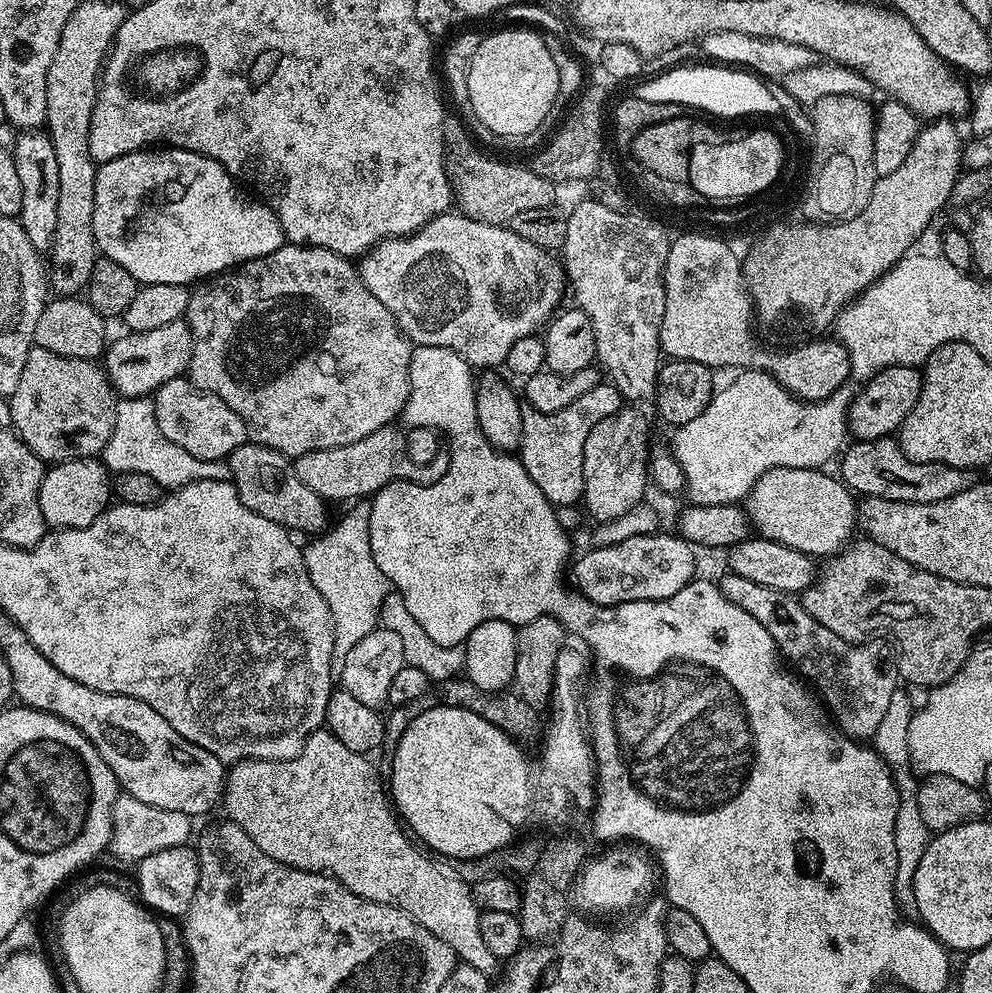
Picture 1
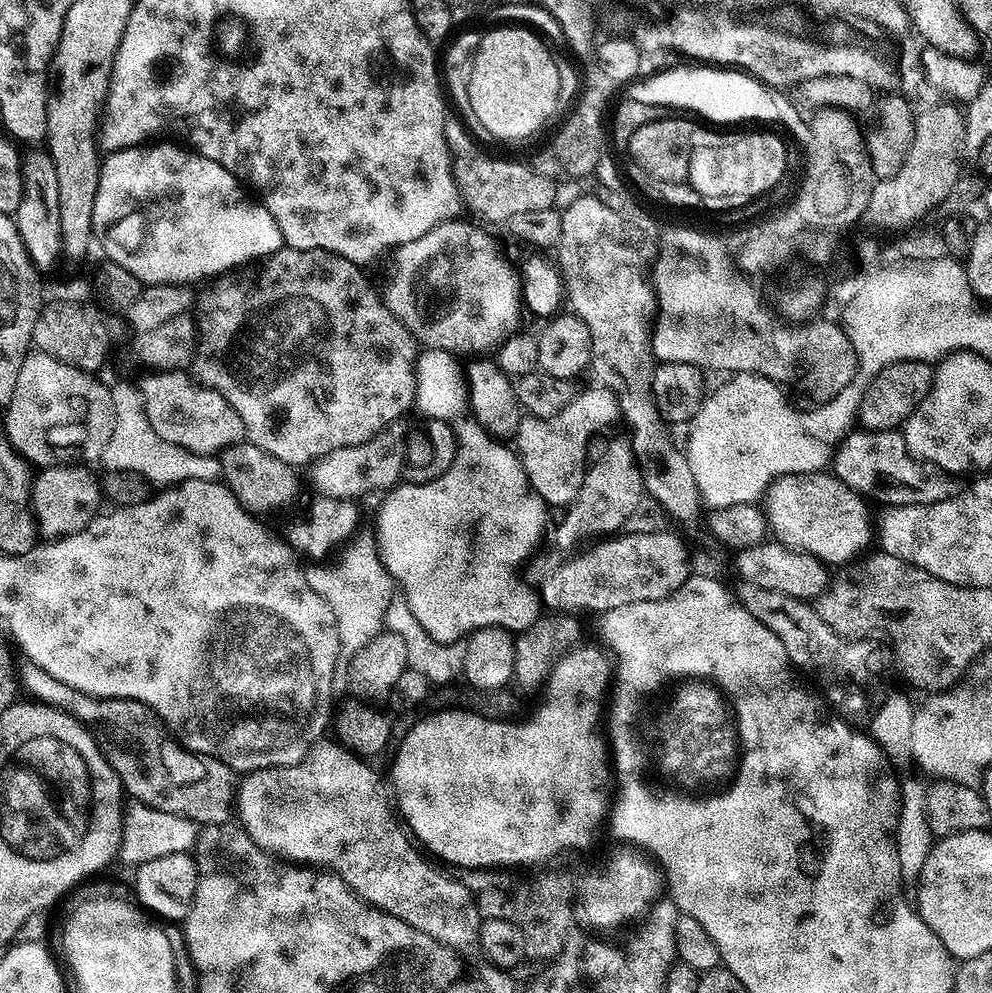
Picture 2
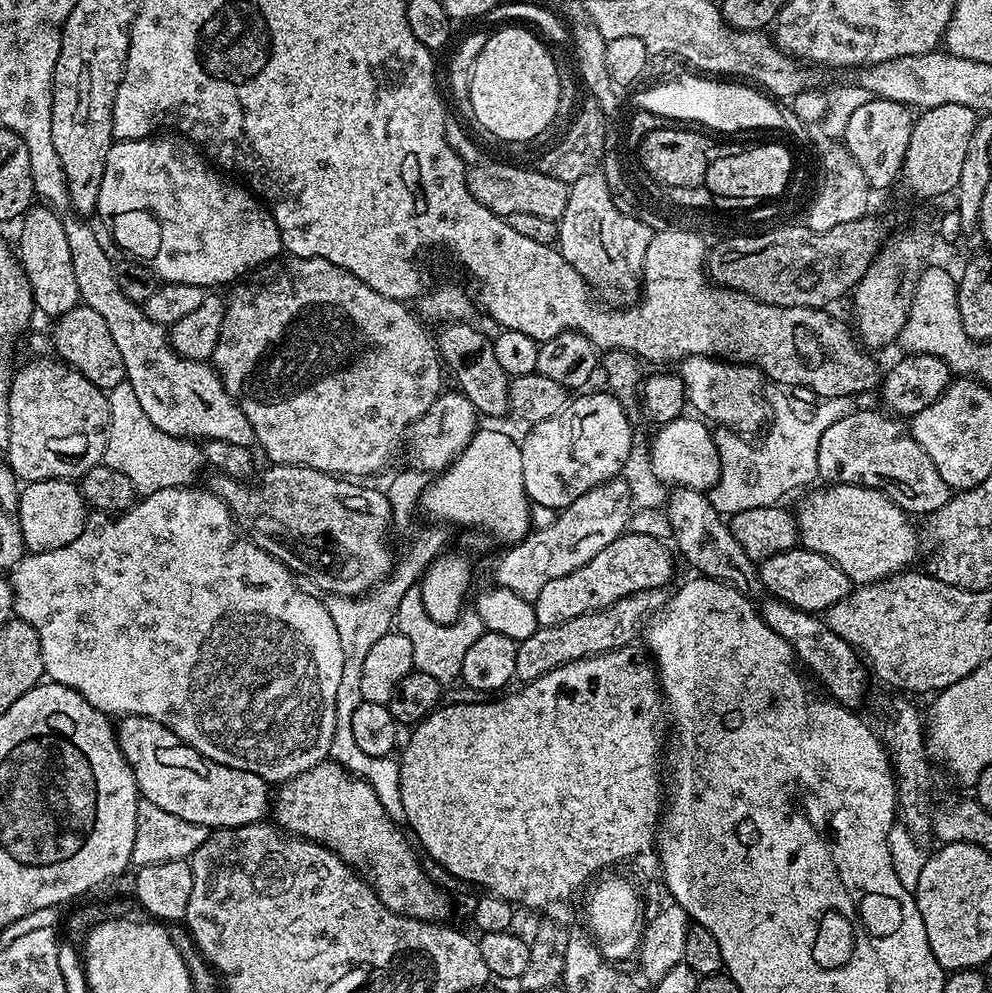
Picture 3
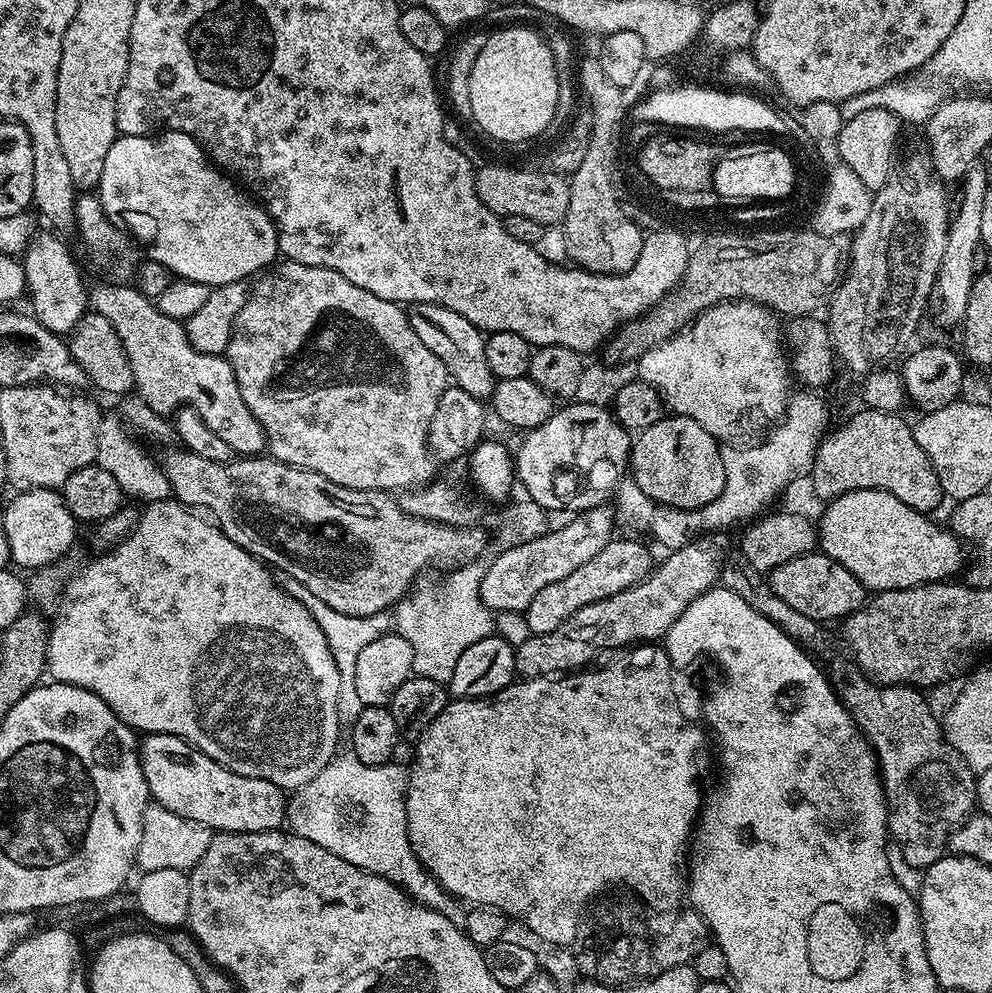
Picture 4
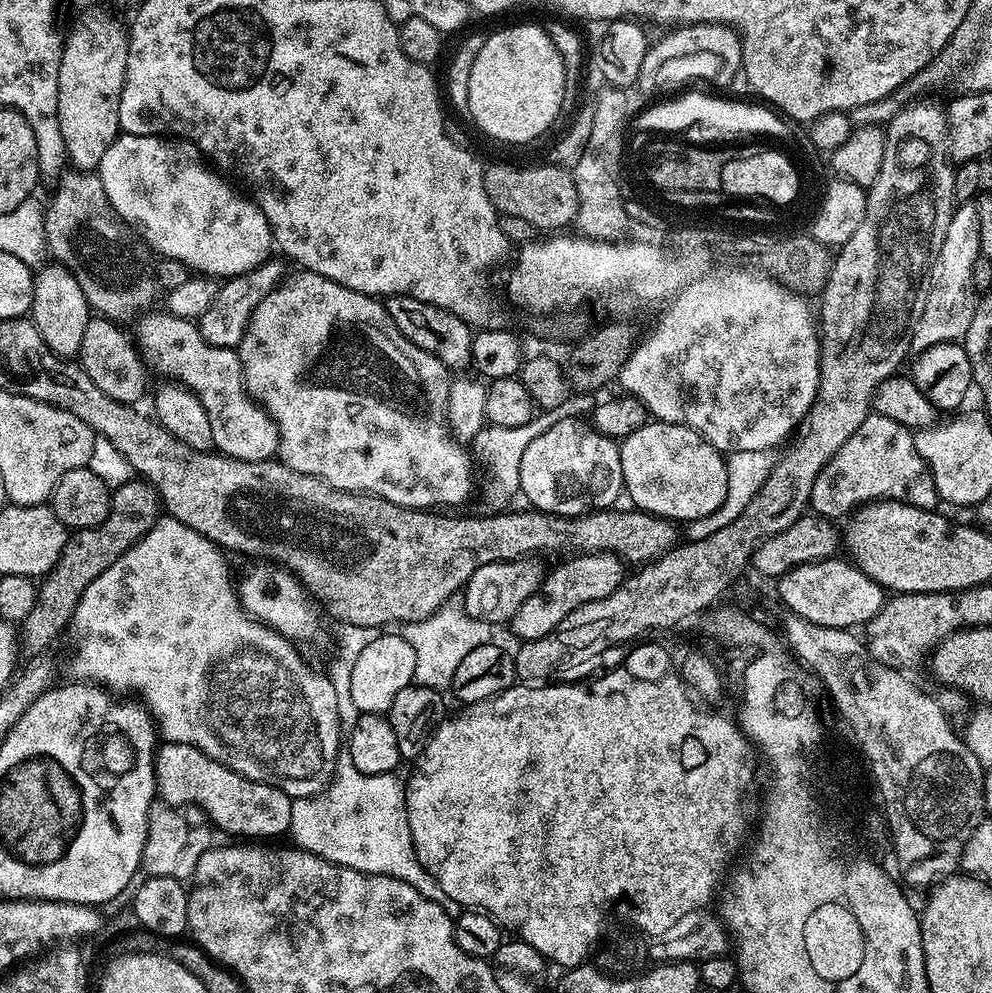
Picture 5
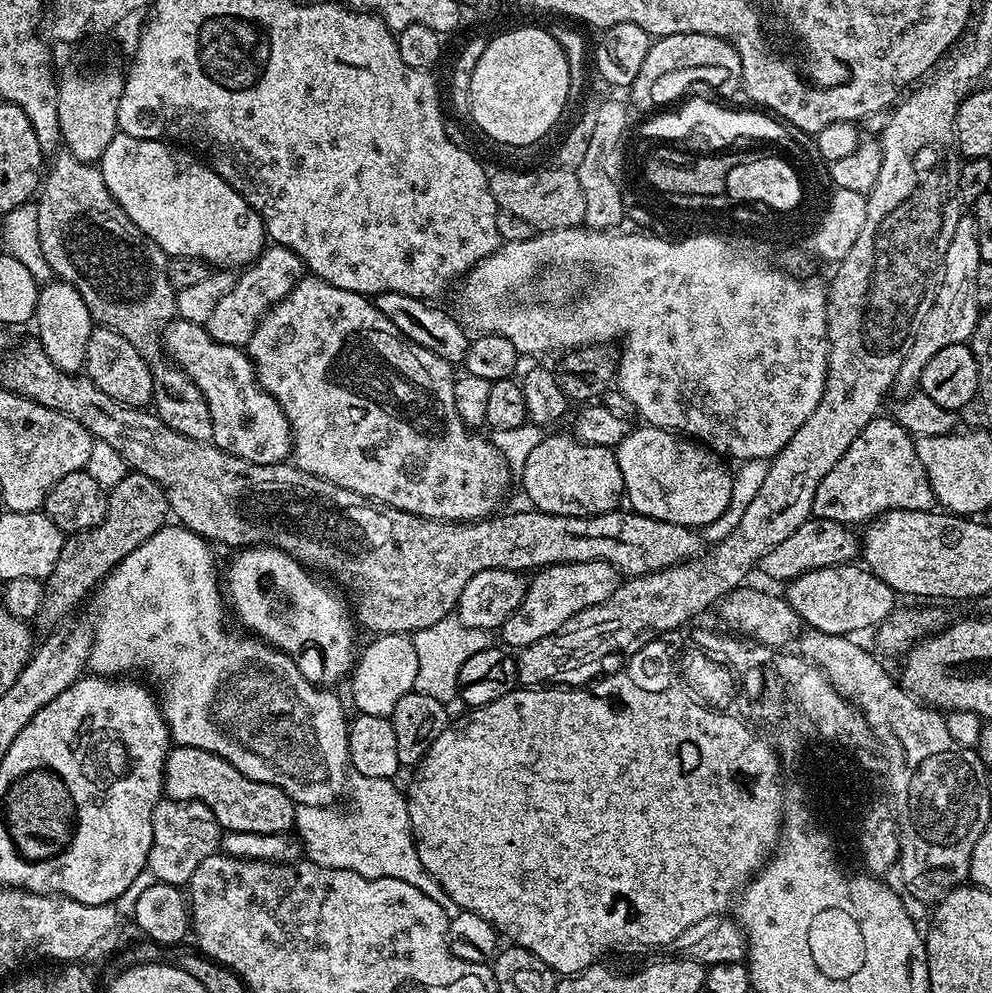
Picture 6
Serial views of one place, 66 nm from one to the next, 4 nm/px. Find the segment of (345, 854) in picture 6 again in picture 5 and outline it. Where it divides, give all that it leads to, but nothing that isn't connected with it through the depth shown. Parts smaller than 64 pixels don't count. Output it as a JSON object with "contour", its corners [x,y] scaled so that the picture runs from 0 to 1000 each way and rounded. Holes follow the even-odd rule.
{"contour":[[[344,756],[331,793],[316,802],[295,805],[289,841],[294,842],[293,849],[305,858],[362,878],[401,884],[417,892],[421,900],[433,904],[433,908],[442,908],[442,912],[446,912],[446,916],[450,916],[450,920],[459,928],[470,916],[458,908],[458,904],[454,904],[454,900],[442,892],[425,868],[421,868],[407,803],[409,790],[401,782],[393,777],[365,779],[365,775],[357,771],[357,763],[353,763],[351,756]]]}

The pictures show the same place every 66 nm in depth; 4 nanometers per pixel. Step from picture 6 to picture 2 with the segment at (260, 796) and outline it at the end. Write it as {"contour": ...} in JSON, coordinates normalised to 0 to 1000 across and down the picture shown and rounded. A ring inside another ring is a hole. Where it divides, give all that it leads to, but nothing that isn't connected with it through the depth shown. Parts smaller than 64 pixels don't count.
{"contour":[[[28,671],[28,674],[23,674],[22,677],[22,693],[26,698],[29,697],[29,702],[35,703],[40,707],[55,707],[57,710],[66,711],[71,714],[76,720],[80,721],[87,729],[91,730],[96,737],[96,740],[101,746],[101,751],[105,755],[105,760],[108,761],[114,774],[121,783],[121,789],[124,790],[126,799],[133,806],[138,806],[143,808],[147,812],[155,812],[155,816],[167,816],[167,820],[179,820],[183,824],[192,824],[199,832],[205,832],[207,830],[228,830],[235,825],[236,815],[239,813],[239,803],[240,803],[240,779],[232,771],[228,771],[224,767],[220,767],[215,763],[215,761],[203,761],[201,757],[193,757],[192,754],[185,752],[176,741],[172,740],[168,733],[166,733],[165,728],[157,722],[156,717],[152,713],[148,713],[143,707],[138,705],[99,705],[96,701],[88,701],[83,699],[79,695],[75,695],[71,691],[67,691],[63,687],[58,687],[58,683],[54,683],[50,679],[46,679],[46,675],[35,671]]]}

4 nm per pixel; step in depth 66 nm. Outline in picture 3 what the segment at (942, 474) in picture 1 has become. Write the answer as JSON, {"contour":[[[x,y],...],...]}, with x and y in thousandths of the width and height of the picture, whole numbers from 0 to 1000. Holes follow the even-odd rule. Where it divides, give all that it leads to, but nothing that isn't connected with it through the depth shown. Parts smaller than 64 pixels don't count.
{"contour":[[[860,413],[856,419],[845,421],[845,425],[837,428],[833,437],[829,437],[829,445],[825,445],[823,478],[832,488],[860,487],[891,495],[906,512],[910,512],[920,521],[934,521],[935,517],[954,510],[954,506],[962,498],[961,492],[957,491],[954,485],[950,485],[950,477],[946,477],[942,465],[938,465],[938,457],[933,457],[933,453],[925,449],[925,445],[919,441],[918,434],[912,428],[910,431],[906,422],[887,415]]]}

